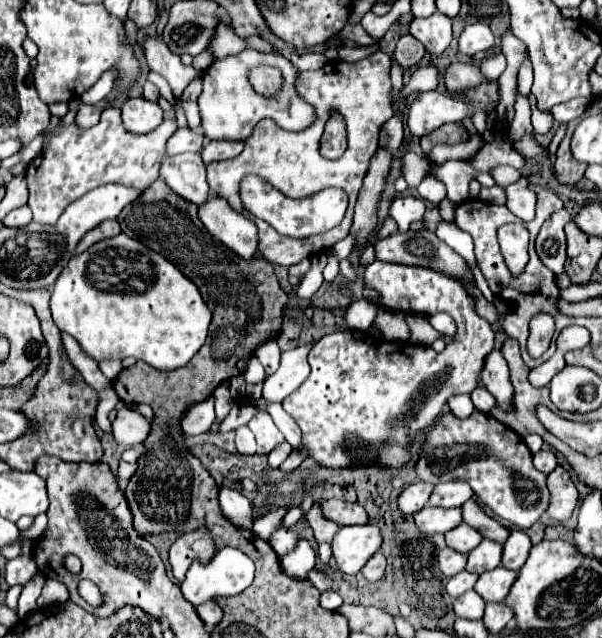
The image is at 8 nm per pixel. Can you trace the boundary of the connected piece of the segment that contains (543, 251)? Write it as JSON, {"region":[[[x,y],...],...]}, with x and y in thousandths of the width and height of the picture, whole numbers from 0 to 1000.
{"region":[[[939,326],[925,329],[919,339],[905,345],[899,354],[899,364],[889,376],[889,392],[899,411],[922,429],[935,426],[939,414],[939,351],[952,345],[952,335],[945,335]]]}

